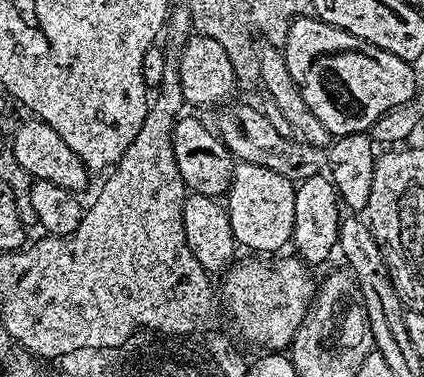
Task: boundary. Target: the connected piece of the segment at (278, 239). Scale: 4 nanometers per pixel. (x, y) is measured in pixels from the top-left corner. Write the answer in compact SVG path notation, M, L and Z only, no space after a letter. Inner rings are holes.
M236 162L231 187L225 196L225 206L229 225L233 225L233 237L240 248L248 247L251 251L279 251L291 243L293 233L293 201L296 184L286 179L281 173L273 173L273 169L265 169L261 165Z

